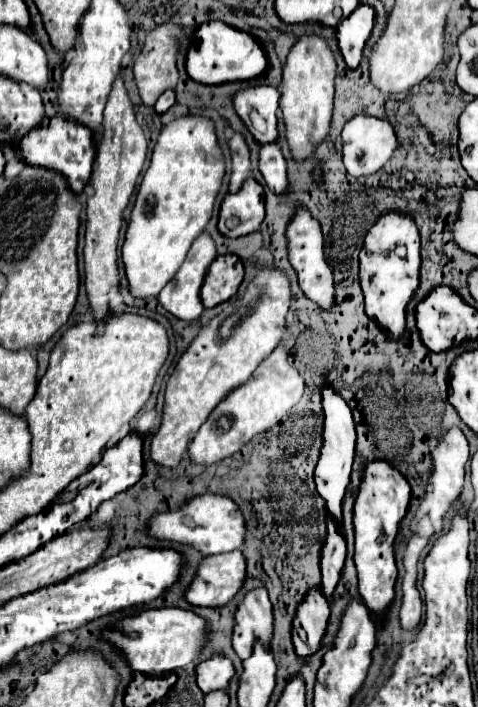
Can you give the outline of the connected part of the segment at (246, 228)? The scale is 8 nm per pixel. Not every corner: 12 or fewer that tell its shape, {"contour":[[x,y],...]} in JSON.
{"contour":[[247,178],[221,202],[217,230],[239,238],[259,230],[263,188]]}

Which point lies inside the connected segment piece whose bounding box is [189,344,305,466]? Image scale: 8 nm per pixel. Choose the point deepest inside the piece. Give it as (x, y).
(275, 387)

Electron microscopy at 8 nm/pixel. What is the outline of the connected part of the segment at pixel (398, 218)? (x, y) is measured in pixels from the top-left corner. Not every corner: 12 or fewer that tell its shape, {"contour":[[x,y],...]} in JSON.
{"contour":[[387,212],[359,252],[365,312],[405,332],[419,286],[419,228]]}

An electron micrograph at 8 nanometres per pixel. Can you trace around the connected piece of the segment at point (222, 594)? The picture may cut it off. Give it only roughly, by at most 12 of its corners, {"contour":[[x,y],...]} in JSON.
{"contour":[[241,550],[205,556],[183,596],[223,606],[241,590]]}

